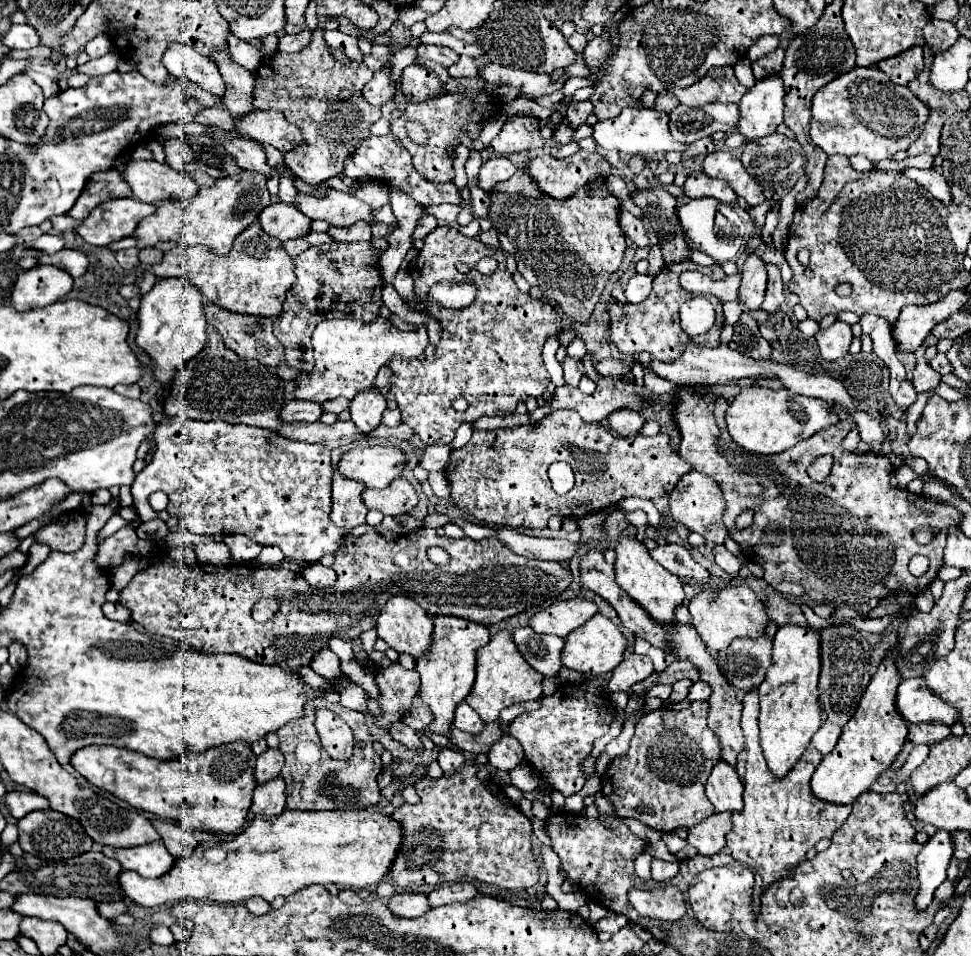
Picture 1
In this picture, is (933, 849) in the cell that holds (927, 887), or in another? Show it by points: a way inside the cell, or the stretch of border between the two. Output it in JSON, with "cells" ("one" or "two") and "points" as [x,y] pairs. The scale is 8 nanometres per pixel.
{"cells":"one","points":[[936,868]]}

